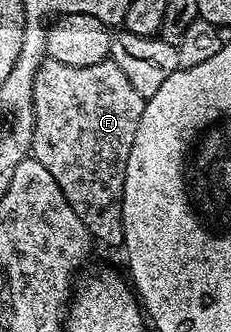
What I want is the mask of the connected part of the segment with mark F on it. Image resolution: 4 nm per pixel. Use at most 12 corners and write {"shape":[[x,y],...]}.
{"shape":[[51,57],[31,157],[90,239],[125,241],[127,160],[146,99],[112,60]]}

